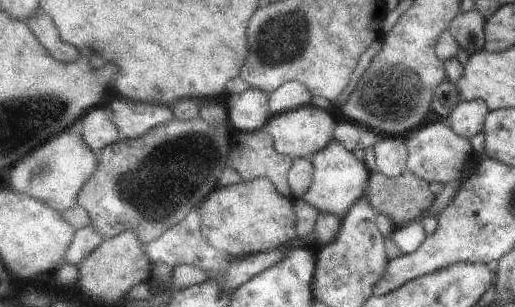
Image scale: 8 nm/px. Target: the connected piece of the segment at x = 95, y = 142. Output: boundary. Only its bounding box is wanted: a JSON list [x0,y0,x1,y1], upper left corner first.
[79,107,122,153]

